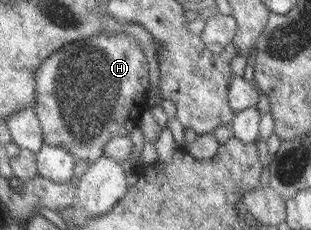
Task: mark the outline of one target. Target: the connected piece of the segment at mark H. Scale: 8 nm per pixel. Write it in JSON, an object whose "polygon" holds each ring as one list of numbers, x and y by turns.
{"polygon":[[100,34,87,40,80,40,79,42,72,42,64,46,58,53,52,54,50,58,46,58,40,69,36,72,36,101,34,101,34,108,38,120,41,122,45,144,50,146,62,146,74,154,76,161,85,160,88,164,104,157,105,147,108,142,116,136,128,136,132,128,139,126,139,121,144,111,147,111,148,106,148,87,150,87,150,72,148,72,148,62,144,55,143,43,135,37,135,35,127,36,127,34]]}

